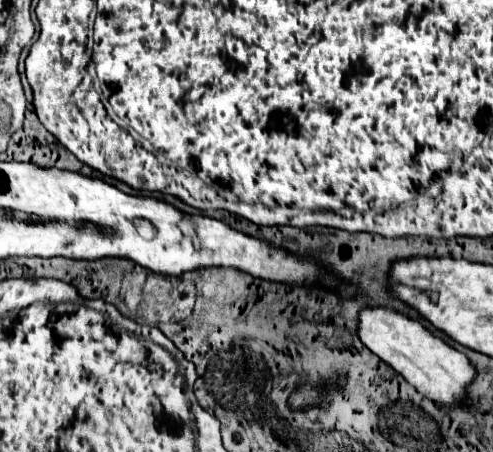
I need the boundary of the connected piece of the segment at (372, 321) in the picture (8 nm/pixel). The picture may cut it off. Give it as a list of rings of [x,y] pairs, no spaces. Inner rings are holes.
[[[363,309],[359,339],[397,373],[401,373],[417,391],[423,391],[423,395],[429,395],[429,399],[439,405],[449,405],[461,399],[467,385],[473,381],[475,369],[463,353],[429,333],[419,321],[411,321],[391,309]]]

